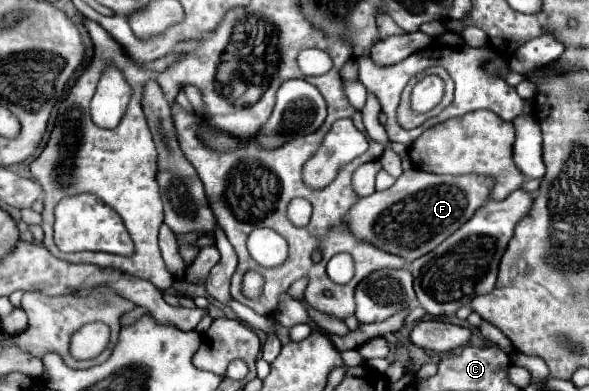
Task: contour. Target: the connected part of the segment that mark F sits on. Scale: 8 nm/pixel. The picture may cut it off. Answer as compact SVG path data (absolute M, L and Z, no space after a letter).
M420 169L404 171L386 191L362 197L348 213L348 229L388 253L406 257L408 263L434 251L448 235L460 229L488 199L492 179L478 175L432 175Z

